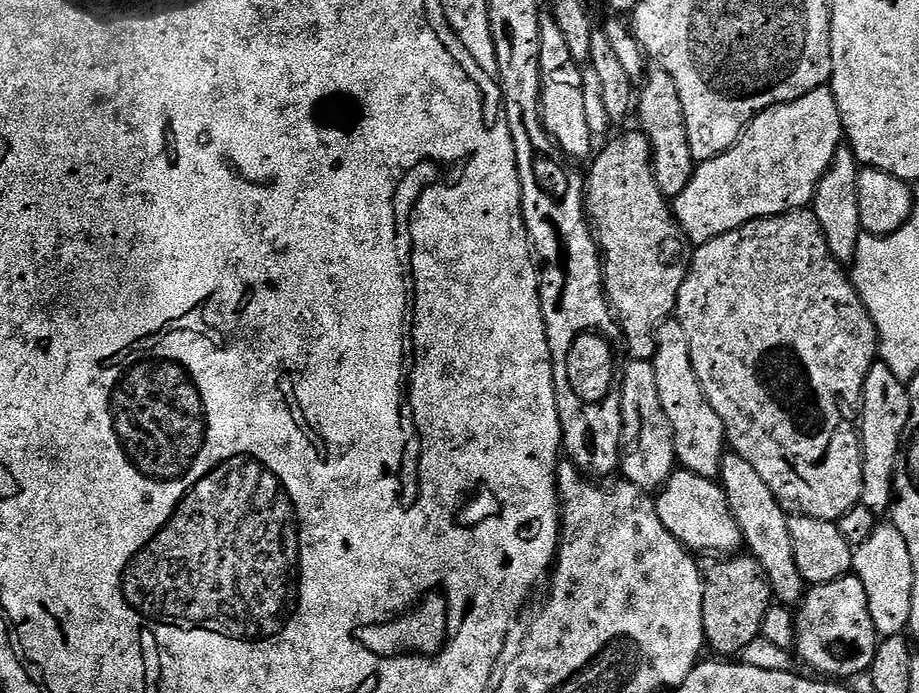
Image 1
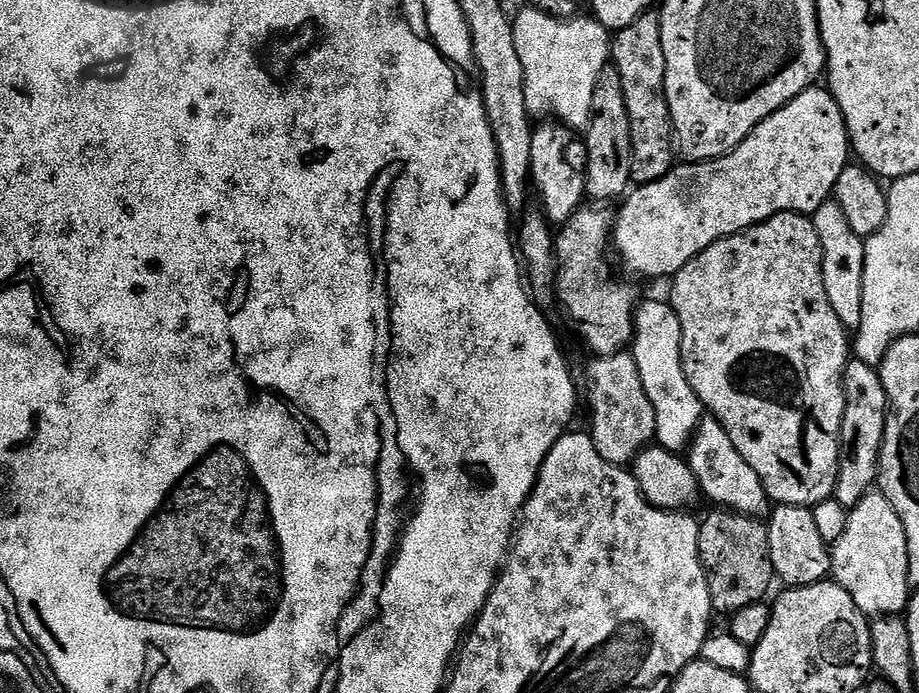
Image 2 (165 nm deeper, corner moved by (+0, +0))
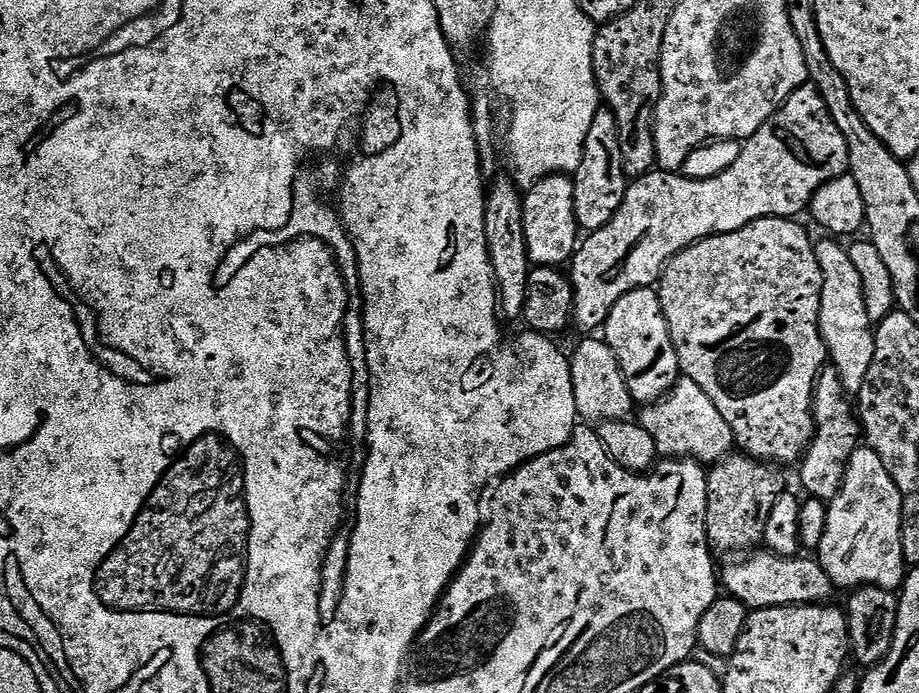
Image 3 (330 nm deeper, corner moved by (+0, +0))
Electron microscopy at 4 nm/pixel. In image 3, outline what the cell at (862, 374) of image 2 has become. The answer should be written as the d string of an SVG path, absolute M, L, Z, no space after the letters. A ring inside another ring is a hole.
M831 366L820 369L816 378L816 388L812 391L812 416L816 419L816 433L807 452L799 461L800 484L813 500L830 502L838 494L848 469L850 458L862 444L862 425L857 409L845 392L840 375Z

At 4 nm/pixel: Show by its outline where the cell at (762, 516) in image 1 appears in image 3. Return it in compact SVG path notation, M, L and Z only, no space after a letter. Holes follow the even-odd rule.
M687 378L677 380L675 386L661 400L641 407L639 412L638 422L649 432L650 438L654 438L654 446L661 457L687 458L698 464L711 466L723 460L733 451L736 439L730 430L730 422L726 422L726 418L722 418L722 414L718 414L718 406L714 406L714 402L710 402L710 398L704 393L702 386L698 386L698 382Z

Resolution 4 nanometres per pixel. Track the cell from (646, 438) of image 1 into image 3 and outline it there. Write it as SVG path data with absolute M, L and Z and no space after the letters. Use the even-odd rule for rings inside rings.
M584 338L584 341L570 352L576 415L584 422L627 420L633 415L634 401L624 381L624 375L620 373L618 358L607 340L592 339L596 338Z

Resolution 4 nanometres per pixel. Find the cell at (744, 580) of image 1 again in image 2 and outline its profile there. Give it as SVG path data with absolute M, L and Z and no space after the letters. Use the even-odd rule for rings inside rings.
M712 510L705 520L699 521L700 533L698 534L698 550L700 561L704 567L704 573L708 575L708 589L710 590L710 602L713 613L731 614L742 610L742 606L759 604L765 599L764 595L774 585L774 573L770 562L770 550L768 549L768 525L763 519L747 516L741 512L731 510Z

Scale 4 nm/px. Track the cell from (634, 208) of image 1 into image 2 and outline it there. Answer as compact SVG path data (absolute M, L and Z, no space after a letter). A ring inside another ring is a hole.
M581 206L573 216L566 221L562 227L559 229L558 235L554 240L554 247L556 249L556 299L558 301L559 307L564 307L564 312L569 316L570 319L576 323L576 328L580 331L580 336L585 340L586 343L589 344L590 347L596 351L595 355L597 357L602 356L613 356L614 354L618 354L619 352L625 351L632 343L632 333L636 327L636 310L638 307L638 299L636 300L636 288L632 284L627 284L624 280L615 280L612 277L612 272L608 269L608 260L604 257L604 251L609 251L610 248L610 233L614 228L614 216L610 211L607 212L607 207L604 206L592 206L596 208L588 208L588 206Z

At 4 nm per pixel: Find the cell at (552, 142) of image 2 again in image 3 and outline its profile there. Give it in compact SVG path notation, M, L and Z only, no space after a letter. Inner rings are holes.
M557 174L531 184L523 195L523 230L529 261L537 267L565 265L578 247L580 227L574 214L574 180L571 175Z

